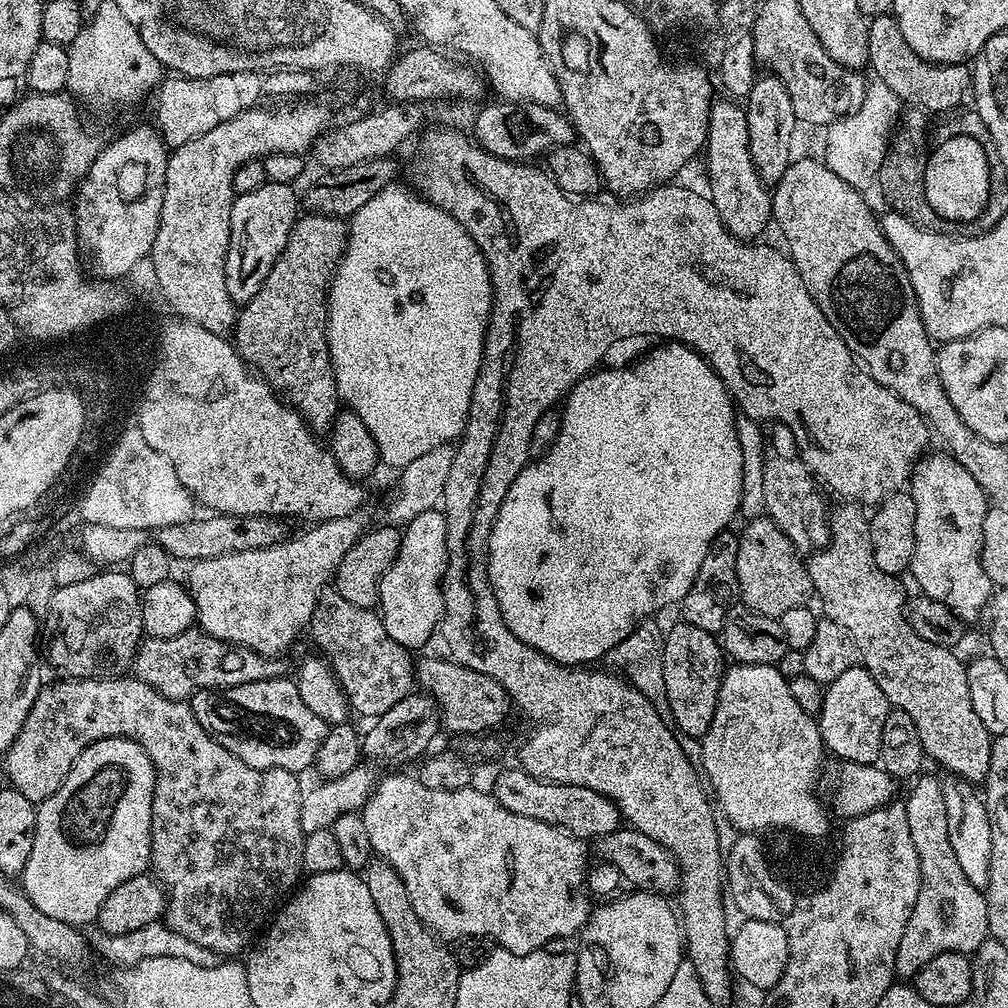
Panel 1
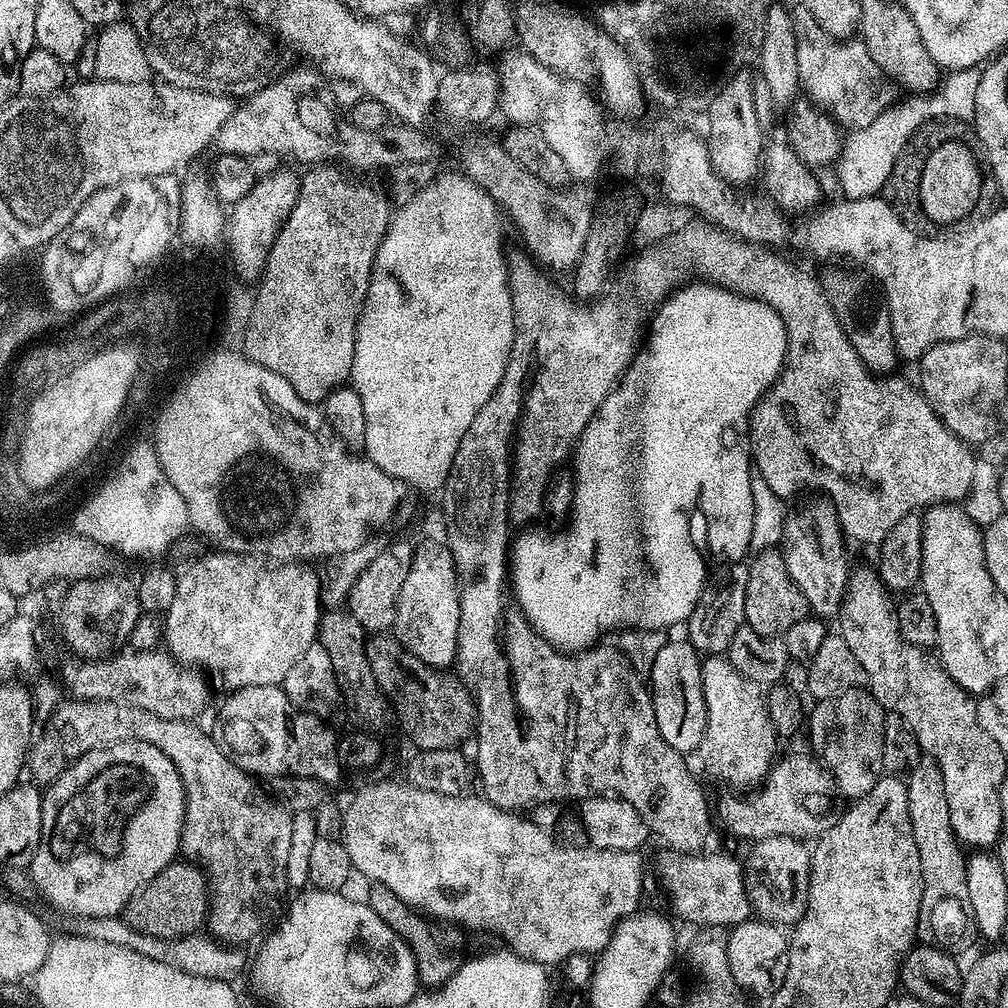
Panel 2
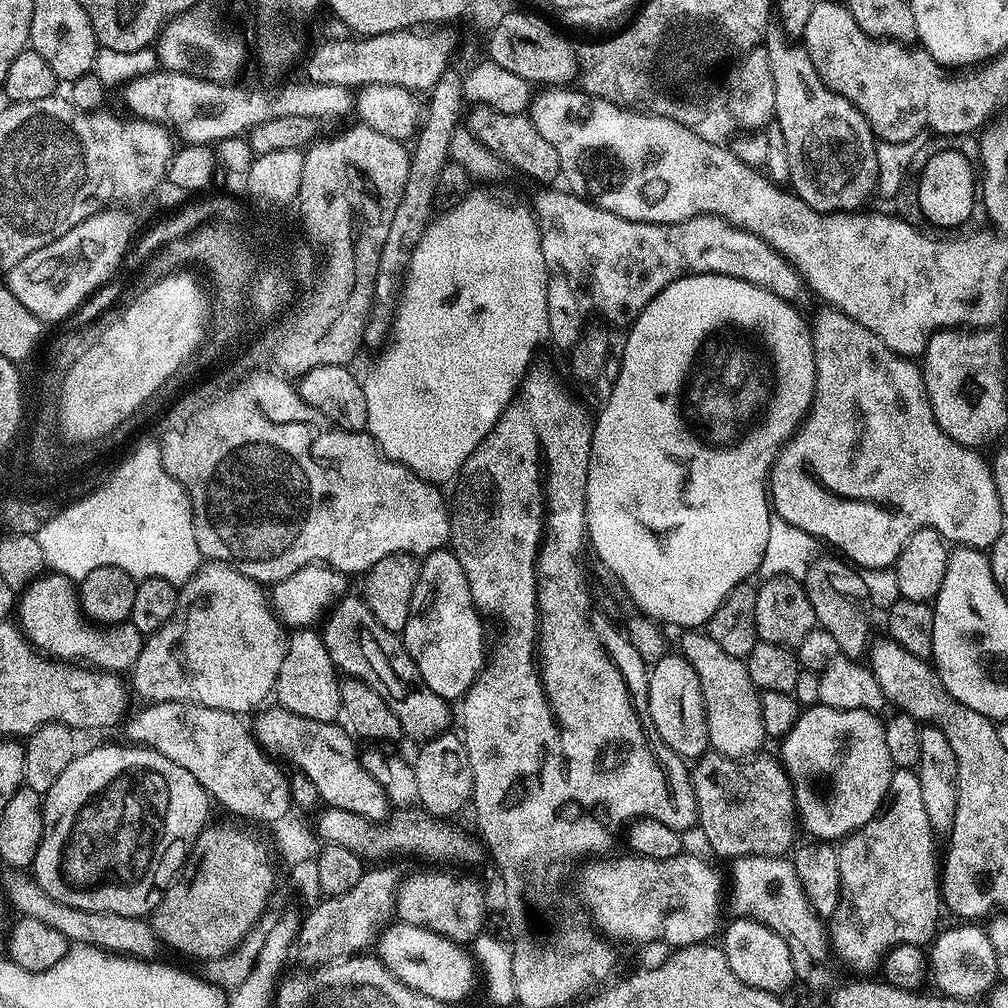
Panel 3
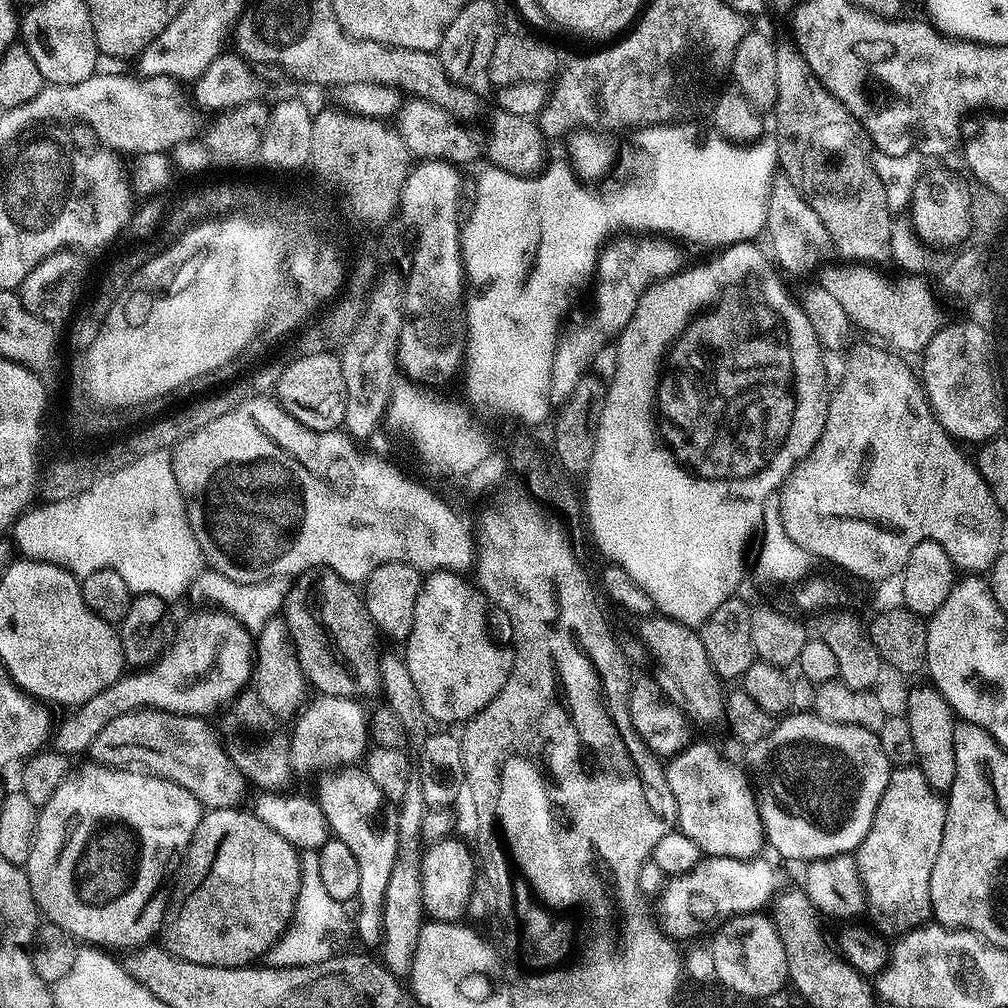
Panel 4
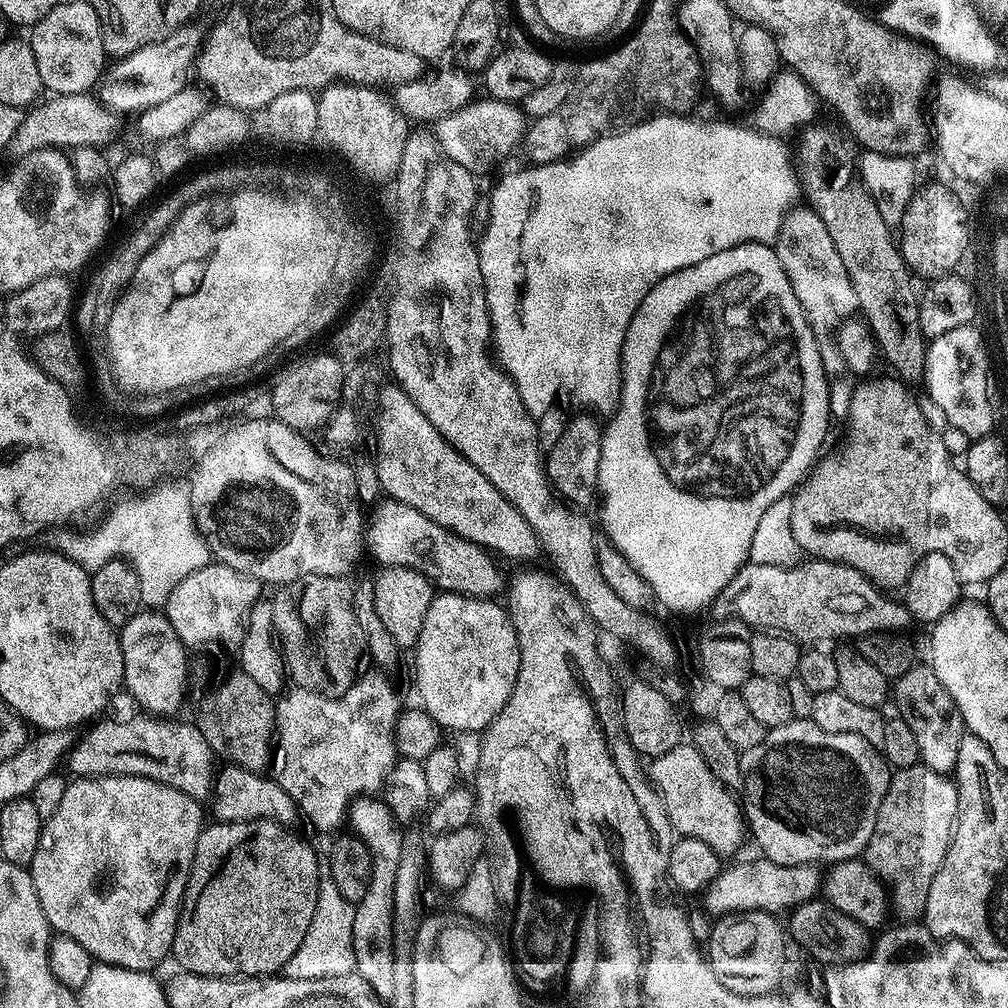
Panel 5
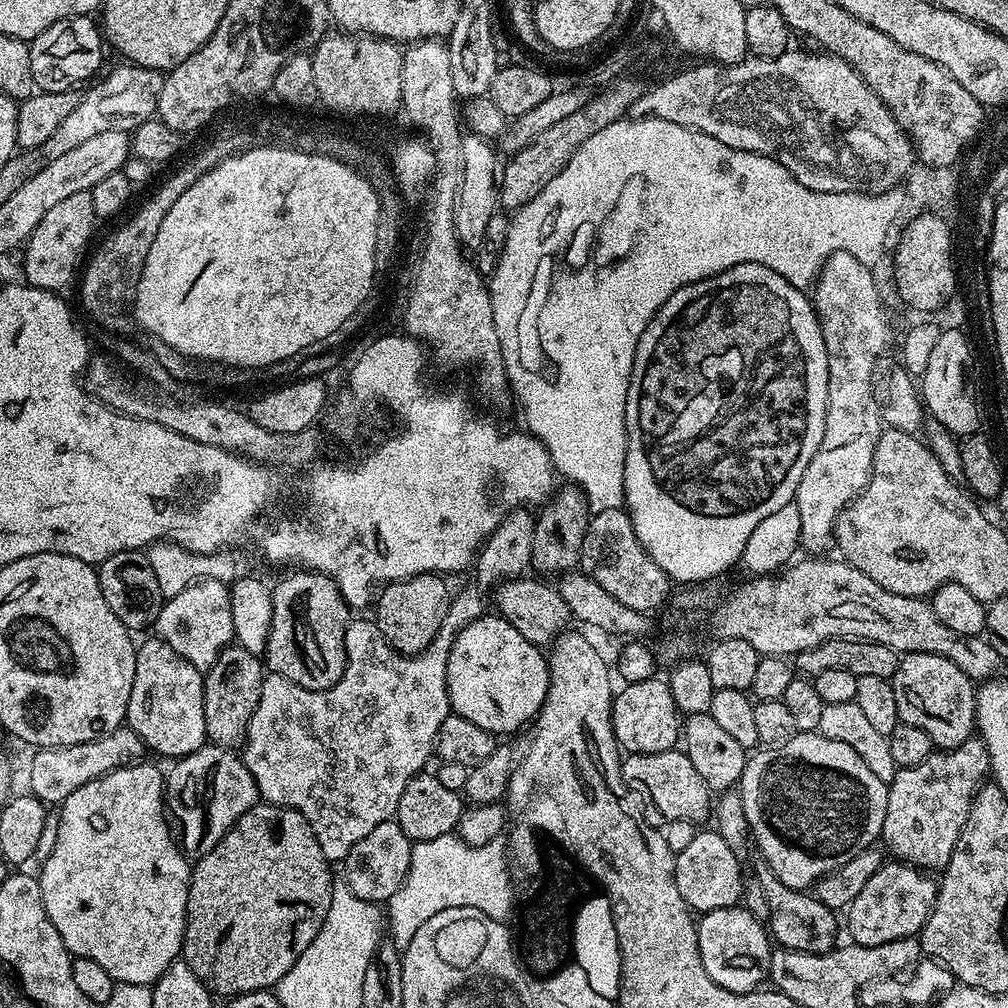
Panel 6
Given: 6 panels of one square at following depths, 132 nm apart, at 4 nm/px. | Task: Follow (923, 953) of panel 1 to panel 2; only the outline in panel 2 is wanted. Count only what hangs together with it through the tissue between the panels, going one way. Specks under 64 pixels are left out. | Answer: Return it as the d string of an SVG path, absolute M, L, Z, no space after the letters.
M921 759L920 765L907 773L906 783L910 798L910 826L914 830L922 872L928 872L928 876L936 876L936 868L952 868L952 872L956 872L960 861L966 858L966 852L961 841L956 839L954 826L950 826L950 806L946 802L942 770L932 760Z

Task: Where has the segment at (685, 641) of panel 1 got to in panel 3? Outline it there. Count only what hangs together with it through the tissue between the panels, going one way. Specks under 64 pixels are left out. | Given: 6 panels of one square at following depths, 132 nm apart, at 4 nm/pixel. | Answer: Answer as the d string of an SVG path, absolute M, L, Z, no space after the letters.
M683 654L663 656L649 671L649 714L662 742L685 758L699 758L709 751L708 711L704 708L702 686L692 661Z

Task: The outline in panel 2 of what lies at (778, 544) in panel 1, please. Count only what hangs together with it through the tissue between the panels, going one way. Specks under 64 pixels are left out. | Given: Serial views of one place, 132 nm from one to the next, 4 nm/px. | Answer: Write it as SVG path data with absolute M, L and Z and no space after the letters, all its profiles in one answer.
M760 550L755 555L748 564L744 623L763 636L783 637L784 632L794 626L794 622L809 619L808 603L802 590L798 590L794 578L790 578L790 570L779 551Z

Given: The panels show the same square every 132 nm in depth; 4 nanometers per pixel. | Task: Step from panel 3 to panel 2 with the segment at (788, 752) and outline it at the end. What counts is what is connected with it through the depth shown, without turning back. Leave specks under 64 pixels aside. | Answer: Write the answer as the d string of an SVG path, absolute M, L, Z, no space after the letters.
M849 690L846 692L840 692L834 698L819 701L815 707L816 709L814 709L813 712L811 709L810 715L806 720L806 732L809 732L809 734L812 735L813 749L811 748L811 751L815 753L821 761L823 761L828 771L836 777L837 789L839 789L843 795L845 792L846 795L852 796L851 798L864 797L864 795L866 795L866 793L868 793L868 791L875 786L876 781L880 779L882 773L884 772L884 763L882 762L882 730L884 729L884 718L886 715L884 707L873 698L871 691L868 690Z

